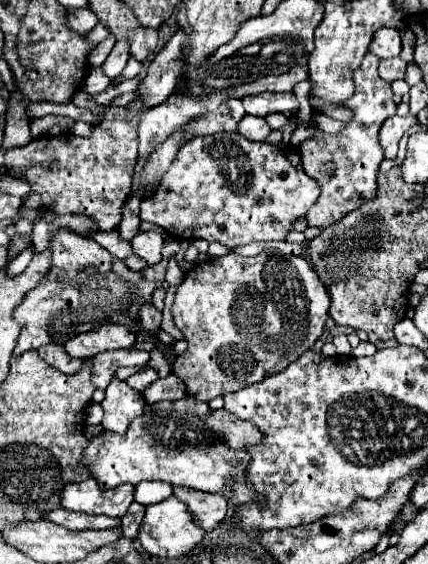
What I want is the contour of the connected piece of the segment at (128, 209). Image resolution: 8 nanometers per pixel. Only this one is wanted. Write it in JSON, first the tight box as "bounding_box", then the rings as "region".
{"bounding_box":[119,197,141,241],"region":[[[127,197],[123,205],[123,219],[119,223],[119,233],[125,241],[131,241],[139,233],[139,203],[141,197]]]}

